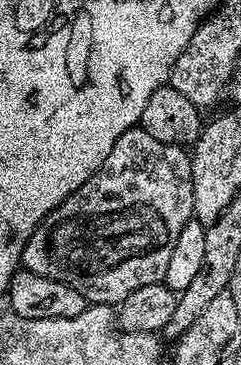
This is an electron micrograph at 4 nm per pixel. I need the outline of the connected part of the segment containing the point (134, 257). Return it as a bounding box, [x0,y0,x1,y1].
[22,127,193,306]

